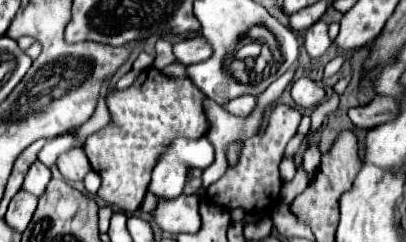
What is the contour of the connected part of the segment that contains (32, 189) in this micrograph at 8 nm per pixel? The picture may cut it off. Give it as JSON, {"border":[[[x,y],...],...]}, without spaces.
{"border":[[[36,161],[36,163],[30,167],[30,171],[26,173],[22,189],[28,191],[28,193],[32,193],[32,195],[36,195],[36,197],[40,197],[40,195],[44,193],[44,189],[46,189],[48,181],[50,181],[50,169],[48,169],[44,163]]]}

